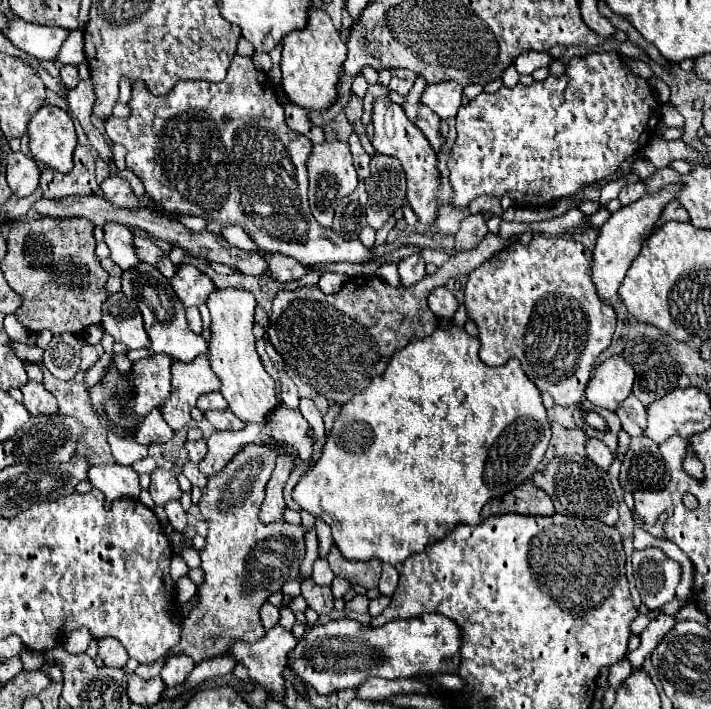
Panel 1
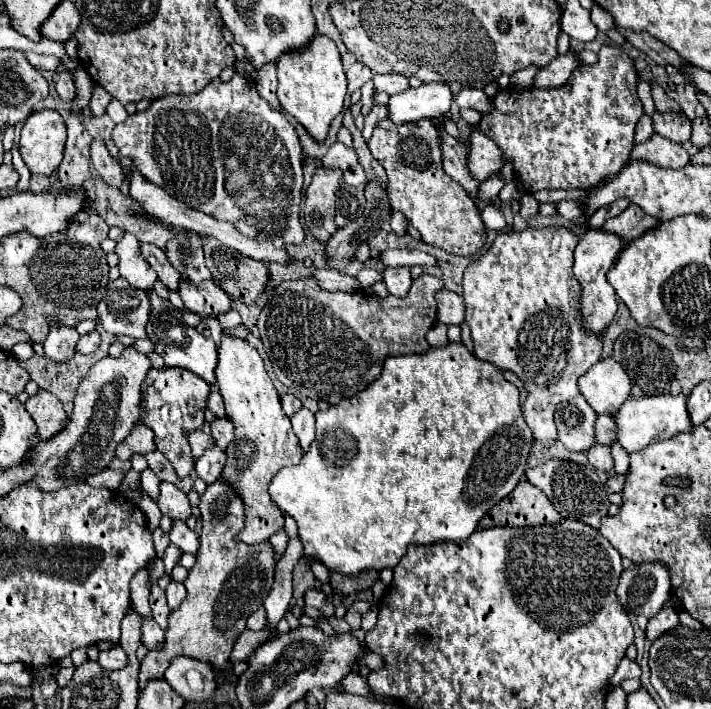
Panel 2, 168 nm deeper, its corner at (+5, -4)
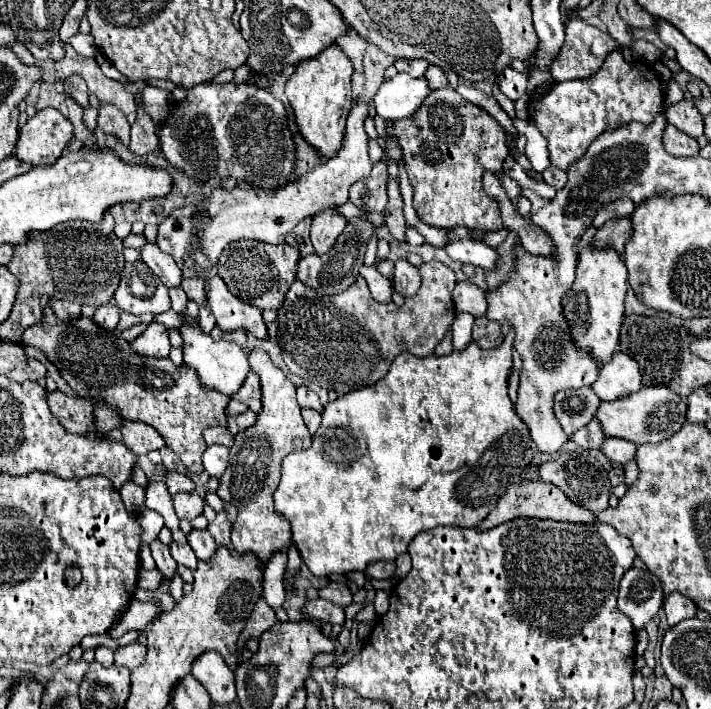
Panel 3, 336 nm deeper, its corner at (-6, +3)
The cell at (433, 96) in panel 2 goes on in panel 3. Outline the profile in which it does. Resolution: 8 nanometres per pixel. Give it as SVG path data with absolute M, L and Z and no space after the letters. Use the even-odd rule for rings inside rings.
M397 73L389 81L383 81L373 99L373 105L379 117L397 121L411 117L429 93L431 89L423 77L413 79L407 73Z

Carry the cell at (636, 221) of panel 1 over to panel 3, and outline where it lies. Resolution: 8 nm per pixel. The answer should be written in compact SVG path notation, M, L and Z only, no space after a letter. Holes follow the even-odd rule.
M585 247L581 251L581 255L579 255L575 283L563 297L563 313L567 317L567 323L571 325L571 335L575 337L575 345L579 345L581 351L591 353L591 357L595 359L595 363L599 367L605 365L615 353L615 345L619 341L619 329L621 329L621 321L623 321L623 299L625 299L625 293L627 293L627 267L621 261L621 257L613 249L597 251L597 249Z

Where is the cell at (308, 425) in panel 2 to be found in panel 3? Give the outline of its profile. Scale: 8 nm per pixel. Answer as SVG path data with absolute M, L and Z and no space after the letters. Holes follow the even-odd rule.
M301 409L301 415L303 415L303 421L305 421L309 433L315 435L315 431L321 425L321 413L319 411L313 411L313 409Z

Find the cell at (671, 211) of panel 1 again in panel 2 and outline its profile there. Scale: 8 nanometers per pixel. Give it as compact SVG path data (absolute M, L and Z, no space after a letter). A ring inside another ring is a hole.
M630 204L620 216L614 216L612 220L608 220L602 228L620 234L626 242L630 242L632 238L642 236L646 230L652 230L656 226L660 226L660 218L656 216L648 216L640 206Z

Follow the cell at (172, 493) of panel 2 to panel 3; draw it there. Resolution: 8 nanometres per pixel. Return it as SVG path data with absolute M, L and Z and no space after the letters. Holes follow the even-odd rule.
M175 493L173 495L173 507L179 519L193 521L197 515L203 513L205 501L197 493Z

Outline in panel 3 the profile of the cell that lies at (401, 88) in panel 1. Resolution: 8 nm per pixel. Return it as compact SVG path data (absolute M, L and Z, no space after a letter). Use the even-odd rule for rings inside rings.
M397 59L395 67L397 67L397 71L409 73L411 77L423 77L423 73L429 67L429 61L423 61L423 59Z

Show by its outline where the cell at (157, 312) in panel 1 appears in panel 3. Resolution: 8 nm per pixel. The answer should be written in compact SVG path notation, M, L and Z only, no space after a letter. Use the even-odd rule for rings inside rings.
M183 315L183 317L185 317L185 323L183 323L183 327L179 331L181 331L183 339L185 339L185 343L183 343L185 363L197 371L199 383L203 385L203 389L215 389L215 391L231 397L233 393L239 391L239 387L243 385L243 381L245 381L247 373L249 373L247 355L233 341L225 341L225 339L213 341L211 335L205 335L199 329L199 323L195 319L191 319L189 315Z

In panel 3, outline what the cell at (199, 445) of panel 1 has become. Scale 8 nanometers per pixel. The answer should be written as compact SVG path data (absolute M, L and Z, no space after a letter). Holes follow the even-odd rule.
M225 427L205 429L203 431L203 437L205 437L207 445L213 445L213 443L219 443L219 445L225 445L225 447L231 447L233 445L233 435Z

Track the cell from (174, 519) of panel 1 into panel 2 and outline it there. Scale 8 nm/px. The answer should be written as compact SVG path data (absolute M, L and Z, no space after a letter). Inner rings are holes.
M172 520L170 542L176 544L182 552L192 552L192 554L196 554L196 550L198 550L198 536L196 536L194 530L190 530L190 528L186 526L184 520Z

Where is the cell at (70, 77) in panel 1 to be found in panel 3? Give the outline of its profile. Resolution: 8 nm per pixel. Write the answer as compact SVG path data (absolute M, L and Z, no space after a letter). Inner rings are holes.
M71 75L65 81L65 95L71 97L81 107L89 107L89 91L87 91L87 85L85 85L83 77Z

